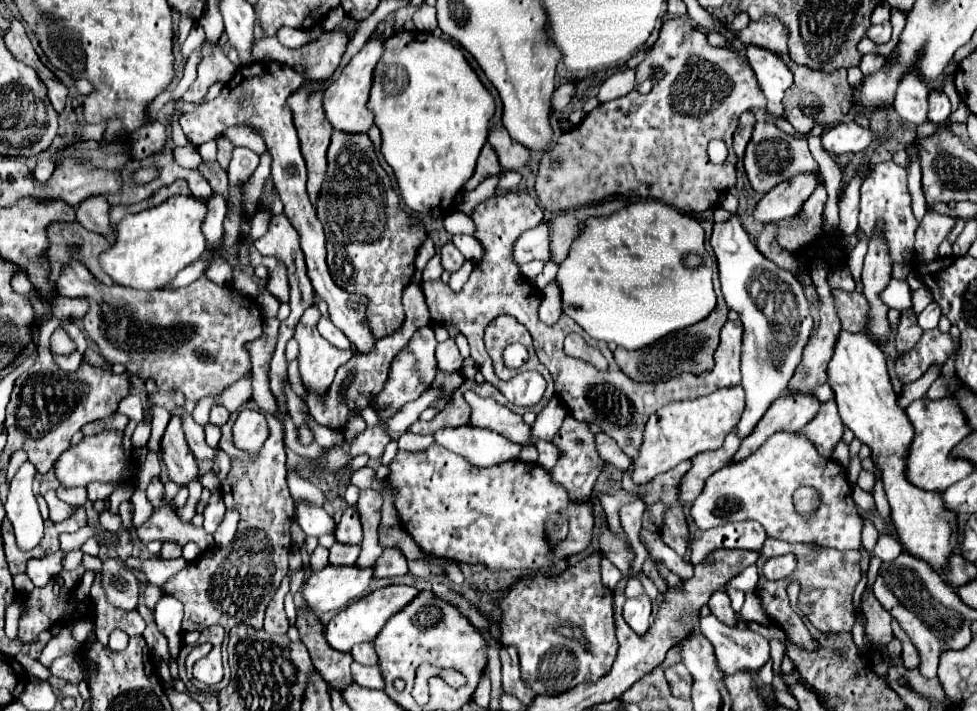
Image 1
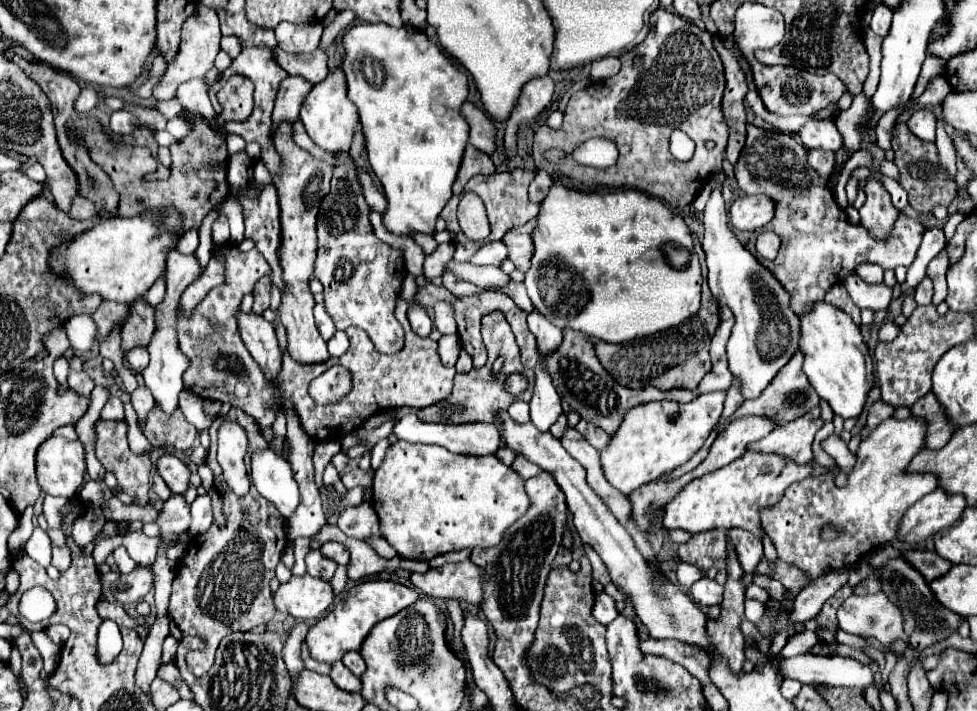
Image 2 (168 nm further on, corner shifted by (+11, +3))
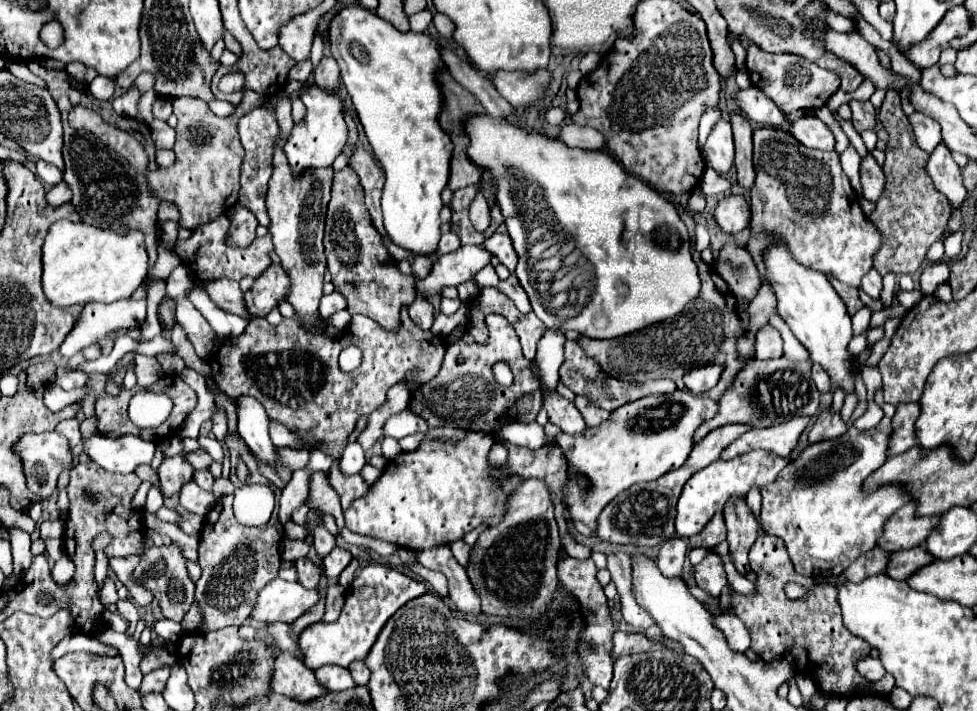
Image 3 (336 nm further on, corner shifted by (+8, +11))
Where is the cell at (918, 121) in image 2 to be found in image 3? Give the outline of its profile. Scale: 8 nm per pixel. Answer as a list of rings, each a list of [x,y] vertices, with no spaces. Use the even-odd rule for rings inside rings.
[[[914,112],[910,116],[910,124],[914,128],[914,134],[916,134],[916,142],[922,150],[926,152],[932,152],[938,142],[942,140],[942,134],[940,134],[940,126],[936,120],[928,118],[926,114],[920,114],[920,112]]]

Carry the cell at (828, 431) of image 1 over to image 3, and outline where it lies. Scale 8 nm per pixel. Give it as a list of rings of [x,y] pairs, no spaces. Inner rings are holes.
[[[792,418],[780,426],[770,426],[764,430],[752,428],[750,432],[742,434],[738,440],[734,440],[726,450],[722,458],[736,458],[740,454],[746,454],[750,450],[762,448],[768,452],[774,452],[782,458],[788,458],[790,452],[796,448],[800,434],[804,432],[810,418]]]

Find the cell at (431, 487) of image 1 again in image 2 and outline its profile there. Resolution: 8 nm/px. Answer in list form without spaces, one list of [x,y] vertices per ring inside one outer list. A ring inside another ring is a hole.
[[[397,442],[387,450],[381,468],[373,478],[373,508],[379,516],[381,536],[397,550],[401,558],[423,560],[461,548],[475,546],[497,546],[505,530],[525,514],[529,508],[529,498],[523,488],[525,480],[509,466],[497,460],[495,454],[471,456],[453,454],[443,446]]]

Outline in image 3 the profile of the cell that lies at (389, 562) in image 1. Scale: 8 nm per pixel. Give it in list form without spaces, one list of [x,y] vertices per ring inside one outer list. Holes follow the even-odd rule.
[[[354,558],[354,560],[344,568],[344,572],[340,574],[340,584],[342,584],[344,588],[350,586],[350,582],[354,580],[354,574],[356,574],[358,568],[360,568],[360,558]]]

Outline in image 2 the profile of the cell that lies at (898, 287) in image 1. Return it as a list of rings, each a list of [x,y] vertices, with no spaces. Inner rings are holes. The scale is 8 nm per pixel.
[[[851,274],[845,280],[845,288],[853,302],[859,308],[869,308],[869,310],[887,310],[891,304],[893,290],[885,284],[867,284],[863,282],[857,274]]]

